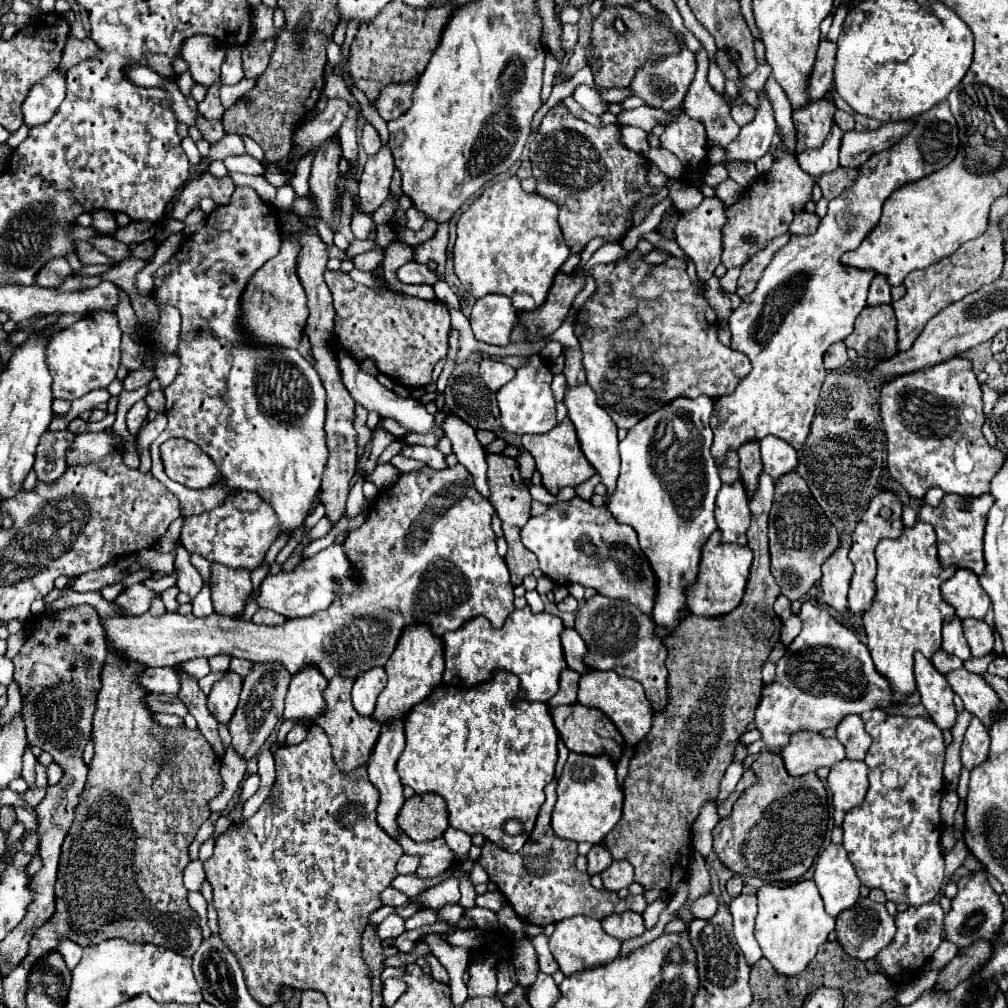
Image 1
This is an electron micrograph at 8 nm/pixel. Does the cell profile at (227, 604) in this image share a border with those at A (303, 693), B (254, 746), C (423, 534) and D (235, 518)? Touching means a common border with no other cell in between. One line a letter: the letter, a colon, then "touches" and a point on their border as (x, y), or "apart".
A: apart
B: apart
C: touches (226, 615)
D: touches (230, 566)

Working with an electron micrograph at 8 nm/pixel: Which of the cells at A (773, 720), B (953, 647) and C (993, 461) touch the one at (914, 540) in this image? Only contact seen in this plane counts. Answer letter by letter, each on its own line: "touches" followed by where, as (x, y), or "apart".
A: touches (885, 676)
B: touches (942, 630)
C: apart

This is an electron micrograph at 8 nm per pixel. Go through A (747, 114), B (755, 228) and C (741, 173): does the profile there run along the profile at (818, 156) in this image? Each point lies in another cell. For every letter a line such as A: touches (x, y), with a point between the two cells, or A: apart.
A: apart
B: touches (804, 170)
C: apart

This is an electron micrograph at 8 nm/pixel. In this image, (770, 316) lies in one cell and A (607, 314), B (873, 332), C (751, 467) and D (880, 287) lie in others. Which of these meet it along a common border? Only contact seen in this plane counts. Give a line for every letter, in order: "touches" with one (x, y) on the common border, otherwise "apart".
A: touches (744, 376)
B: touches (854, 323)
C: touches (748, 441)
D: touches (868, 288)

